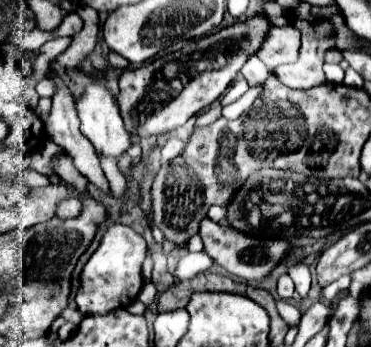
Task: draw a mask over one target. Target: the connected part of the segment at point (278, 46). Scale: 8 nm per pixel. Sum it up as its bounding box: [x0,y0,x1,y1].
[258,25,300,72]

